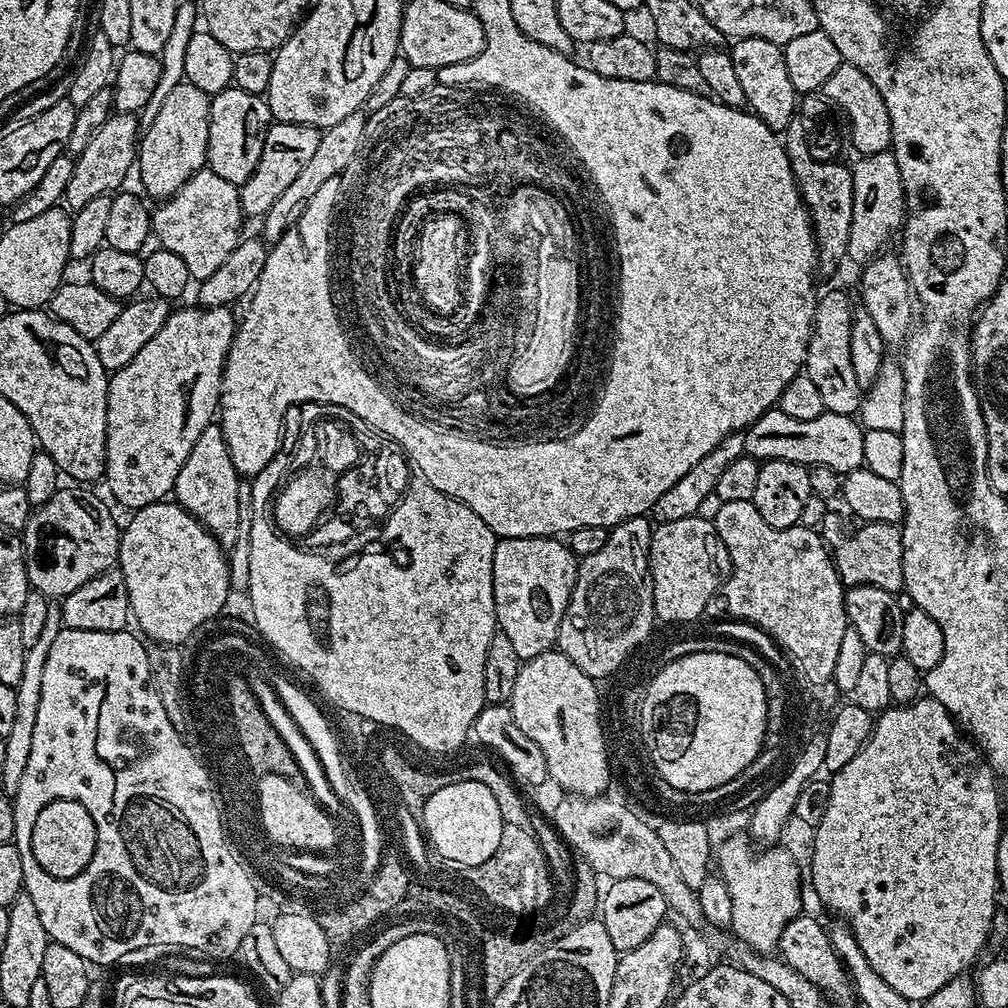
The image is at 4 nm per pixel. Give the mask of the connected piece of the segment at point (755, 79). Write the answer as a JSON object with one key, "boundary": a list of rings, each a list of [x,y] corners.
{"boundary":[[[742,38],[730,48],[734,74],[742,86],[745,105],[774,133],[783,133],[798,112],[798,94],[786,70],[786,58],[781,45],[766,42],[766,38]]]}

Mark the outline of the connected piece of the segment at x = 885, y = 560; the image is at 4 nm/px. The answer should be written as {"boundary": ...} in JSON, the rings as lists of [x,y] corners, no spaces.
{"boundary":[[[828,512],[824,516],[822,535],[828,545],[832,559],[836,562],[836,572],[845,586],[869,584],[878,586],[887,592],[899,593],[904,587],[904,571],[902,570],[902,538],[903,531],[897,525],[886,522],[860,522],[853,532],[848,532],[844,520],[836,512]]]}

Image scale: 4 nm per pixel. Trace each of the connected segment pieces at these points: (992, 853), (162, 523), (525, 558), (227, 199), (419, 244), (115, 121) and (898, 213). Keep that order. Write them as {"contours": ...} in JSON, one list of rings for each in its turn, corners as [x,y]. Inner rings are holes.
{"contours":[[[[921,698],[912,701],[911,704],[901,704],[899,706],[889,706],[875,717],[872,725],[872,733],[868,735],[868,741],[858,750],[858,754],[854,754],[854,758],[850,758],[850,762],[846,762],[846,766],[842,766],[842,770],[835,773],[831,777],[830,783],[830,806],[826,806],[826,814],[822,818],[820,824],[815,825],[816,837],[814,838],[814,850],[810,863],[812,869],[812,888],[816,891],[816,896],[829,908],[832,912],[837,912],[837,917],[843,918],[848,927],[858,938],[858,946],[862,946],[862,954],[866,954],[870,966],[874,966],[874,970],[878,970],[878,975],[890,985],[893,990],[898,990],[898,994],[902,994],[902,998],[913,1002],[923,1002],[930,999],[934,994],[938,994],[938,990],[942,990],[942,986],[946,986],[946,982],[950,982],[955,976],[963,976],[969,971],[968,967],[976,960],[976,955],[984,948],[988,936],[993,935],[992,919],[998,915],[996,908],[996,892],[998,893],[998,881],[996,879],[996,855],[998,854],[998,842],[1000,841],[1000,826],[1002,817],[1000,817],[1000,796],[996,793],[997,777],[994,775],[991,766],[984,759],[981,749],[961,729],[958,727],[951,714],[946,710],[946,706],[942,706],[942,702],[931,698]]],[[[151,504],[135,509],[129,516],[132,517],[120,534],[118,567],[126,578],[131,619],[149,641],[183,645],[230,600],[232,582],[228,556],[203,522],[195,520],[181,504]]],[[[523,536],[497,539],[494,550],[494,606],[499,631],[510,638],[521,662],[553,651],[560,623],[576,585],[578,557],[563,539]]],[[[205,166],[161,204],[164,205],[152,212],[155,243],[170,250],[170,254],[178,254],[178,258],[186,262],[193,281],[210,278],[210,274],[234,254],[234,246],[242,239],[240,223],[245,223],[246,217],[240,208],[239,187],[226,182],[226,178],[218,178],[218,174]]],[[[436,212],[423,222],[414,245],[412,284],[423,303],[439,315],[451,315],[463,305],[464,271],[470,251],[470,230],[464,224],[459,216]]],[[[113,111],[106,126],[102,126],[102,130],[94,134],[90,146],[86,146],[86,150],[82,150],[75,157],[73,174],[65,188],[63,203],[69,209],[75,210],[86,206],[86,202],[91,202],[93,198],[115,193],[123,185],[120,183],[127,178],[128,171],[131,168],[133,171],[137,163],[141,135],[142,129],[137,113]]],[[[891,151],[879,152],[873,156],[860,156],[857,164],[851,165],[854,178],[854,222],[850,222],[850,246],[848,256],[857,256],[861,262],[877,255],[885,246],[884,243],[892,236],[892,231],[899,229],[906,219],[906,205],[904,203],[904,187],[902,174],[898,174],[898,162]]]]}

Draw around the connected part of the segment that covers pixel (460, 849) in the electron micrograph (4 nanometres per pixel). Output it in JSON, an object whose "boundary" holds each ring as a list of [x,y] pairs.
{"boundary":[[[466,780],[443,786],[430,795],[424,810],[422,828],[433,853],[436,851],[449,865],[469,870],[486,862],[486,858],[498,850],[504,826],[502,810],[498,810],[494,794],[490,794],[482,782]]]}

